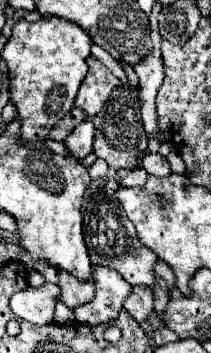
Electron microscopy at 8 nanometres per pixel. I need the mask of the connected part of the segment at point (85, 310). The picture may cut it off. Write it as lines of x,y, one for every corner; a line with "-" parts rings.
95,268
95,296
91,302
75,308
75,320
81,324
105,324
119,316
123,302
131,294
131,286
111,268

